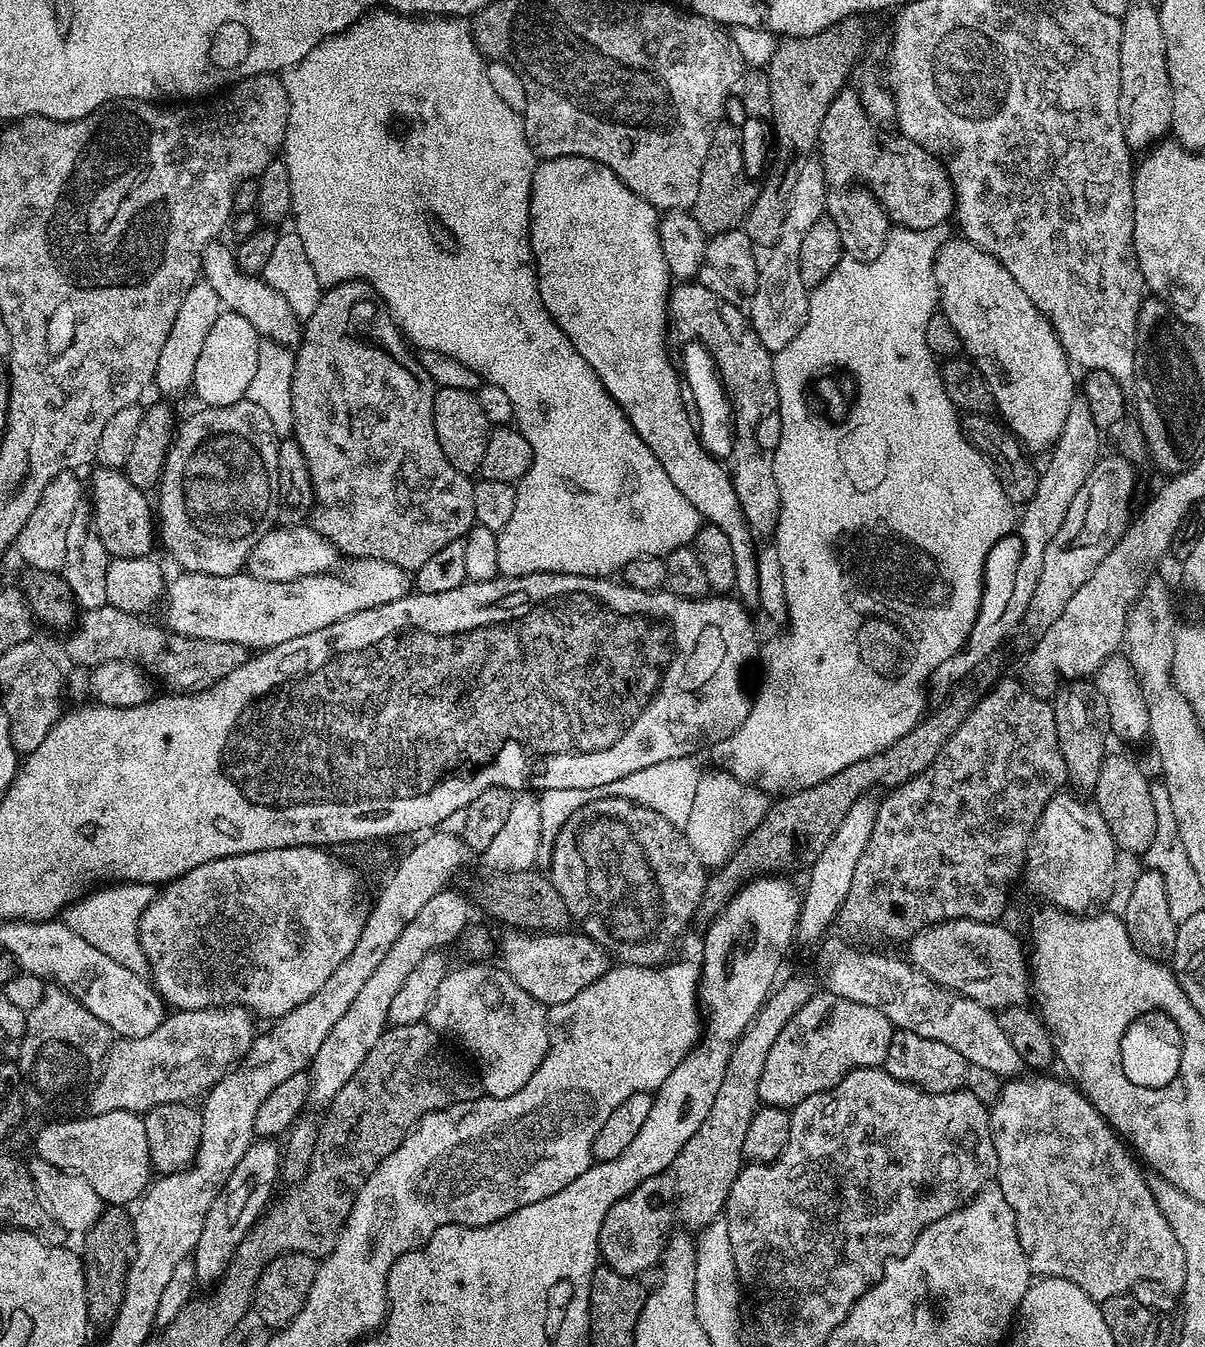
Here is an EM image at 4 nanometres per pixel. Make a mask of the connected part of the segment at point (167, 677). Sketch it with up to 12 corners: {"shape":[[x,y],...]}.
{"shape":[[103,604],[64,648],[85,670],[143,668],[176,694],[204,692],[250,658],[238,642],[170,632]]}

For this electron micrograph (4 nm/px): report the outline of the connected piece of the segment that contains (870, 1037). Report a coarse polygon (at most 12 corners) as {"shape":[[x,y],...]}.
{"shape":[[816,996],[770,1046],[761,1105],[791,1110],[881,1067],[892,1024]]}

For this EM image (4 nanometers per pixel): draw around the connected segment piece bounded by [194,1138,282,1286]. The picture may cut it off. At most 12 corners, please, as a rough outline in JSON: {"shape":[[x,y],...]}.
{"shape":[[253,1139],[206,1210],[197,1285],[224,1279],[269,1207],[281,1145]]}

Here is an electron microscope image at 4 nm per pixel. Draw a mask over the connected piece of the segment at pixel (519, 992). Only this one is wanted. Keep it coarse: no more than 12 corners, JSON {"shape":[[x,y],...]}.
{"shape":[[453,967],[426,1022],[476,1059],[483,1095],[518,1094],[548,1008],[503,967]]}

